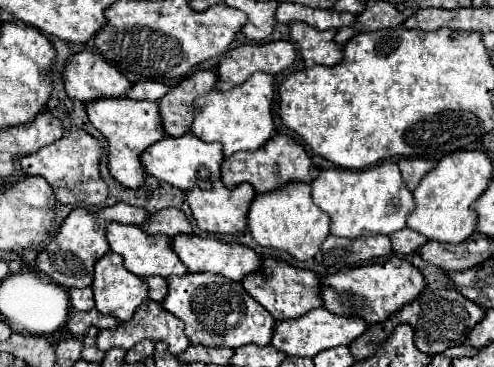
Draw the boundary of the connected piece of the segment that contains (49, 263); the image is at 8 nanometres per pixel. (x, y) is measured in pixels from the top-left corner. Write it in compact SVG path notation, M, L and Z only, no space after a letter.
M117 203L113 207L99 209L97 213L95 213L95 209L89 211L85 207L75 207L65 217L65 221L61 223L55 239L45 249L41 249L37 253L35 265L37 265L39 271L49 275L51 281L59 283L65 289L71 289L71 287L89 287L91 281L93 281L93 265L95 265L95 261L101 259L109 251L107 237L105 237L107 223L119 221L119 223L143 225L147 221L147 217L149 217L149 213L145 209L135 209L135 207L127 205L127 203Z

